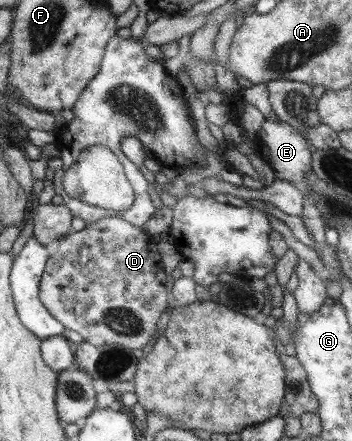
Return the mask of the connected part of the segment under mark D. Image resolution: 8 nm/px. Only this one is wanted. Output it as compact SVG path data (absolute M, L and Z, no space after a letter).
M113 217L90 220L80 231L70 231L53 245L48 273L39 283L39 300L48 305L56 321L64 321L83 341L94 347L104 343L144 352L166 309L170 279L158 255L156 244L131 222Z

